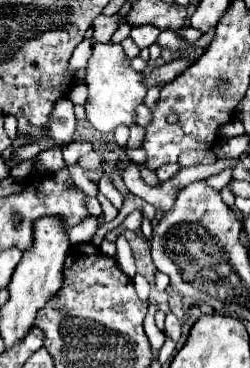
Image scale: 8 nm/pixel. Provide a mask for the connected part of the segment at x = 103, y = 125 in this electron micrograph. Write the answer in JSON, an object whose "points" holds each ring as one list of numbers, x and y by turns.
{"points":[[93,44,93,56,87,62,87,78,85,84,89,88,89,98,85,102,87,120,103,134,115,132,119,126,133,126,137,118,137,106,143,104,147,94,147,84,143,82,143,74,135,72,125,56,121,44]]}

